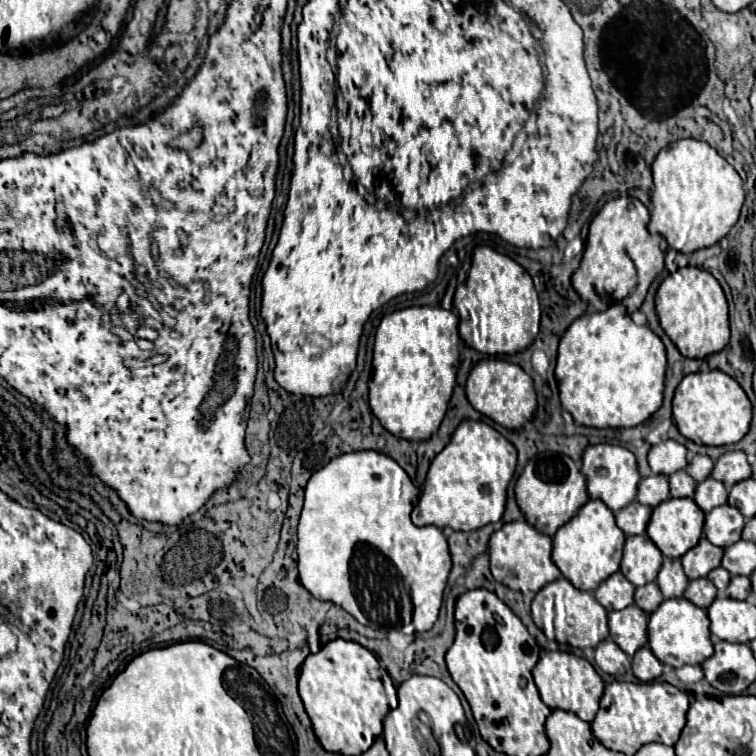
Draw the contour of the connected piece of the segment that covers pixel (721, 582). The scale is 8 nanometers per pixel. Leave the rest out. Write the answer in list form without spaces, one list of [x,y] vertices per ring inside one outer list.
[[[717,567],[717,569],[713,569],[711,573],[709,573],[709,581],[713,581],[713,585],[719,589],[719,593],[723,595],[723,591],[727,589],[727,585],[729,585],[729,581],[731,581],[731,575],[729,575],[729,571],[725,571],[723,567]]]

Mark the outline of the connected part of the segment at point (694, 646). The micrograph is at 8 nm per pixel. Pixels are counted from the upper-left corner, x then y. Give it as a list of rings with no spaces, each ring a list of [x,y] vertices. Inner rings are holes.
[[[685,597],[665,599],[659,605],[659,609],[651,613],[647,635],[649,635],[651,651],[657,655],[657,659],[661,659],[661,663],[671,665],[675,669],[683,665],[699,665],[713,655],[707,611],[689,603]]]

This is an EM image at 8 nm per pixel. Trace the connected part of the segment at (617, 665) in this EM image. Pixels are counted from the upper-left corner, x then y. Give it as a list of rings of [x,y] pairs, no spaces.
[[[605,639],[595,647],[595,663],[609,675],[623,675],[631,669],[631,657],[623,653],[611,639]]]

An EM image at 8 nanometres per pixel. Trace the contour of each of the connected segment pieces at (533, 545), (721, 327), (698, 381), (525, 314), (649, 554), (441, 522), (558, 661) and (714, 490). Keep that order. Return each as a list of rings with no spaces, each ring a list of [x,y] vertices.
[[[511,521],[505,523],[499,531],[495,531],[489,541],[489,557],[491,557],[491,573],[495,581],[515,591],[537,593],[541,587],[561,577],[559,567],[551,559],[551,537],[537,531],[527,521]]]
[[[683,267],[671,273],[655,295],[655,309],[663,331],[677,345],[681,355],[705,359],[729,343],[729,307],[719,281],[699,267]]]
[[[719,369],[685,375],[673,397],[673,419],[683,437],[697,445],[729,445],[745,437],[751,423],[751,401],[741,385]]]
[[[477,247],[460,269],[453,305],[461,317],[461,339],[481,353],[519,353],[533,343],[540,330],[541,309],[531,275],[511,257],[501,255],[491,247]]]
[[[631,535],[625,541],[621,573],[635,585],[655,581],[663,563],[663,555],[647,535]]]
[[[461,421],[445,449],[433,459],[423,493],[411,519],[417,527],[435,525],[455,531],[473,531],[503,517],[507,503],[507,485],[515,473],[517,449],[499,431],[483,421]]]
[[[541,650],[539,661],[533,669],[533,677],[547,707],[571,711],[587,723],[591,723],[597,715],[599,699],[603,695],[603,679],[587,659],[577,657],[570,651]]]
[[[707,477],[705,481],[701,481],[697,485],[693,499],[705,513],[709,513],[713,507],[725,505],[727,497],[729,497],[729,489],[721,481],[717,481],[713,477]]]

